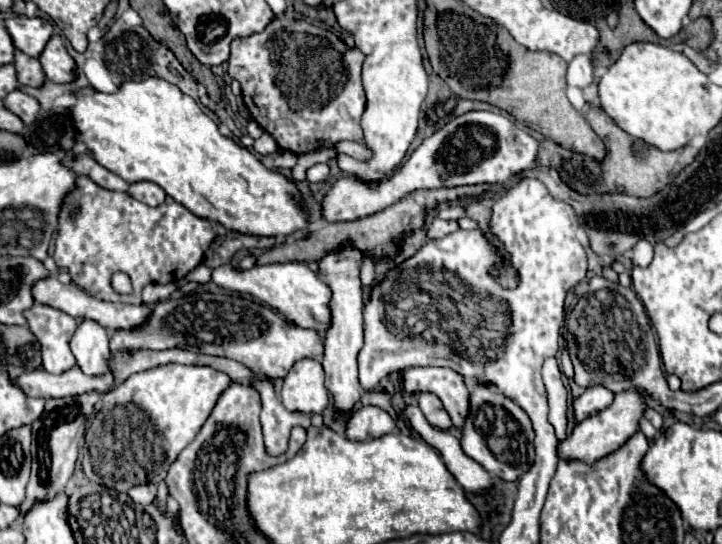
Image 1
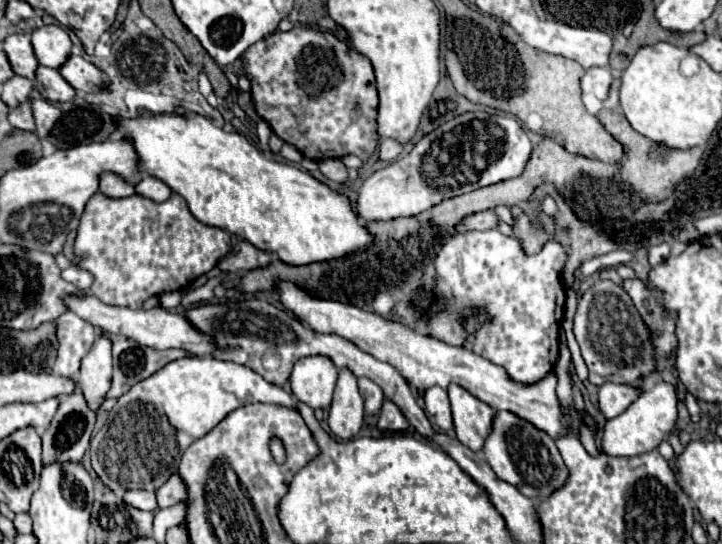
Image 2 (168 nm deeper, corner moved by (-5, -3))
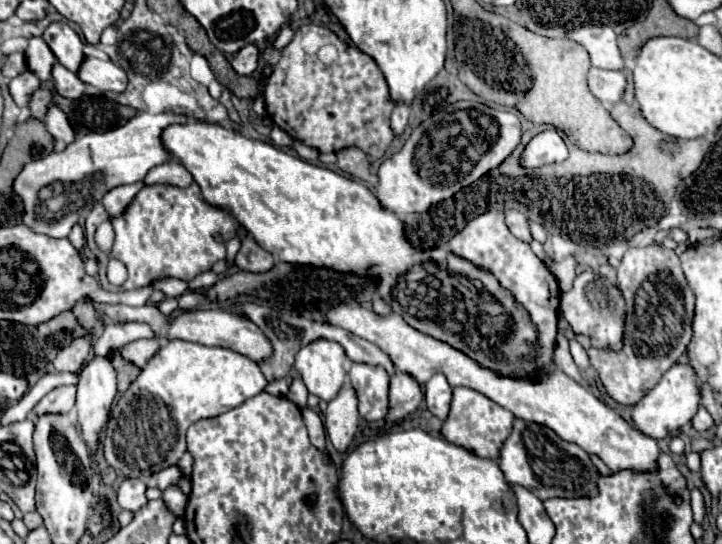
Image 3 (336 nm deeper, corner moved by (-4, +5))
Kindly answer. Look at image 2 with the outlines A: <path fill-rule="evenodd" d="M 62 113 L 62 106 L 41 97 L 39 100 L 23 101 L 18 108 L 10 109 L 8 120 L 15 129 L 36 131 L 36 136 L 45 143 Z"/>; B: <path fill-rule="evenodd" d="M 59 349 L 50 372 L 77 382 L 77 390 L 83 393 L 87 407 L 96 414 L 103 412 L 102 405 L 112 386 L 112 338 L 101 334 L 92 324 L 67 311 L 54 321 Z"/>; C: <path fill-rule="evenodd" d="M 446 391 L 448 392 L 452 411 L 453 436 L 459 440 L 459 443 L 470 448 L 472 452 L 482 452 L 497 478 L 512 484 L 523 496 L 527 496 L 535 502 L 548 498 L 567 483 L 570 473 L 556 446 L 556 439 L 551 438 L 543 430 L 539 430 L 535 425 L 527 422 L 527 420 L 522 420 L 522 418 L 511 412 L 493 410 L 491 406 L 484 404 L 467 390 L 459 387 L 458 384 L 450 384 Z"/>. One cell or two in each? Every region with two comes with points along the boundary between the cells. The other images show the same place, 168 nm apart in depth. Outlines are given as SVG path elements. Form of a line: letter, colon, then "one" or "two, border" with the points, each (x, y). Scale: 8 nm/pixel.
A: two, border (30, 101), (32, 116), (36, 130)
B: two, border (100, 333), (90, 350), (82, 358), (76, 378)
C: two, border (496, 411), (492, 419), (491, 431), (486, 437), (482, 451)

